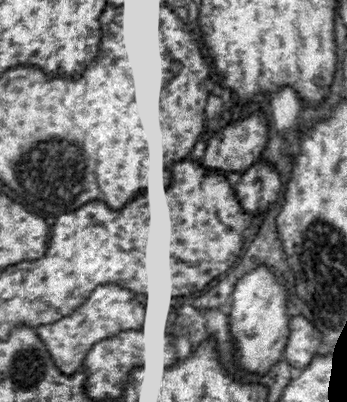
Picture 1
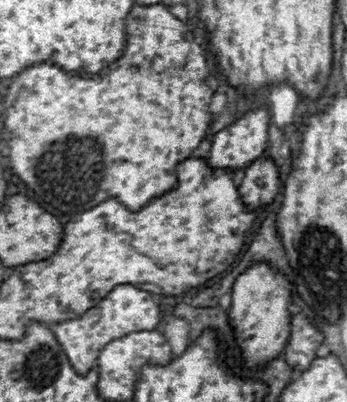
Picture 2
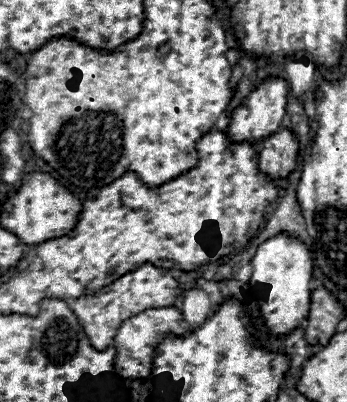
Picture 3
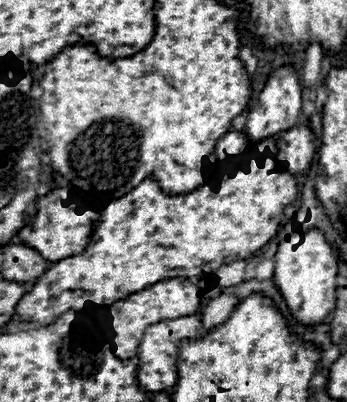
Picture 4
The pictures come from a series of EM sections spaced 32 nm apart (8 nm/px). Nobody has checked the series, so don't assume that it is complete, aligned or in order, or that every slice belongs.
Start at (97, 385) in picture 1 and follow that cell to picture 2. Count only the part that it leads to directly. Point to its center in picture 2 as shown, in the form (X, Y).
(118, 365)

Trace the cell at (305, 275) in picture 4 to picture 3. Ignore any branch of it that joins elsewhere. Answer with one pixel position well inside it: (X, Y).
(283, 269)

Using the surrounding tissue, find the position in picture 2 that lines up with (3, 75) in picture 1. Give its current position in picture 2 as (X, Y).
(20, 74)

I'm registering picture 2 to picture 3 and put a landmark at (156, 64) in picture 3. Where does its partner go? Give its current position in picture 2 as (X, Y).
(139, 87)

